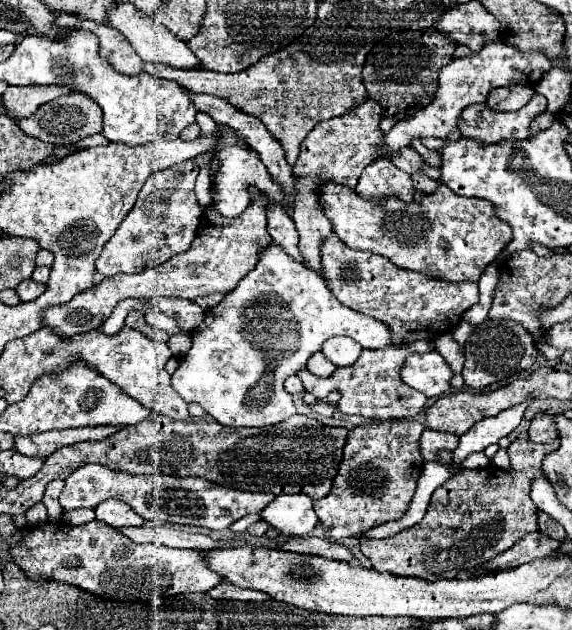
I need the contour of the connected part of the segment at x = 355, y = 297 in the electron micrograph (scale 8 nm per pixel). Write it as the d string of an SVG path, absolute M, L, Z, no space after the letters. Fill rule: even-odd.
M337 235L325 239L321 255L323 277L335 297L343 305L387 323L397 345L411 343L415 339L437 339L437 335L451 333L459 323L461 313L479 301L477 283L449 283L399 269L381 255L349 249Z

